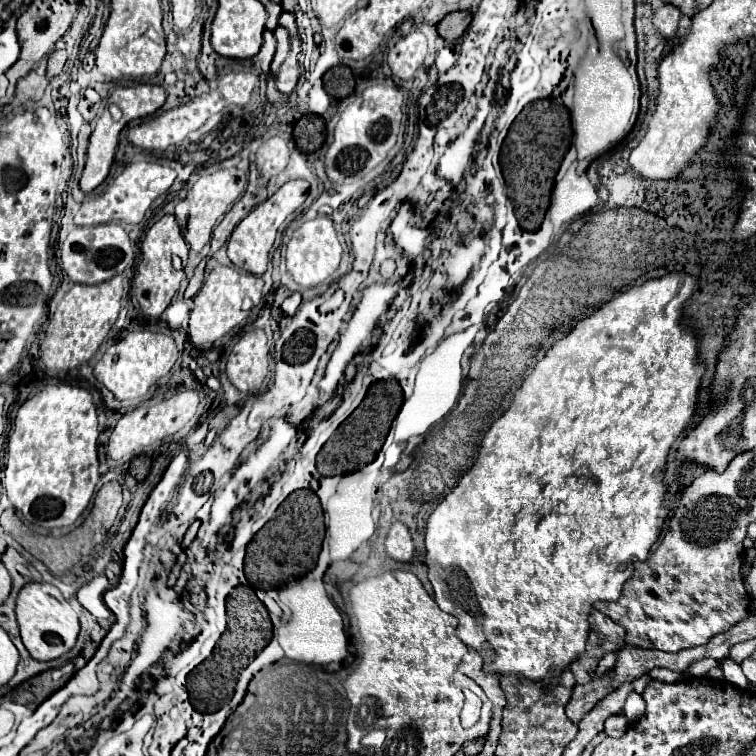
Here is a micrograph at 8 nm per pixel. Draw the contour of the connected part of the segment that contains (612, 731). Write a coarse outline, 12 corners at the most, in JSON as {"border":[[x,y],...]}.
{"border":[[615,714],[605,720],[605,734],[621,738],[627,730],[627,718]]}

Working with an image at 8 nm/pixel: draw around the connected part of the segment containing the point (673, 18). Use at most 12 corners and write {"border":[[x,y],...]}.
{"border":[[665,4],[653,14],[653,26],[663,38],[677,36],[679,12]]}

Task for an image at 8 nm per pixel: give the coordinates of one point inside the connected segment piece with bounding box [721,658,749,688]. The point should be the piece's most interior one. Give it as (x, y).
(733, 674)

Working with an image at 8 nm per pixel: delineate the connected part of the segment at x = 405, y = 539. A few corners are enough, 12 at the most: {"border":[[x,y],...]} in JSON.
{"border":[[391,524],[385,550],[397,562],[411,562],[413,542],[405,524]]}

